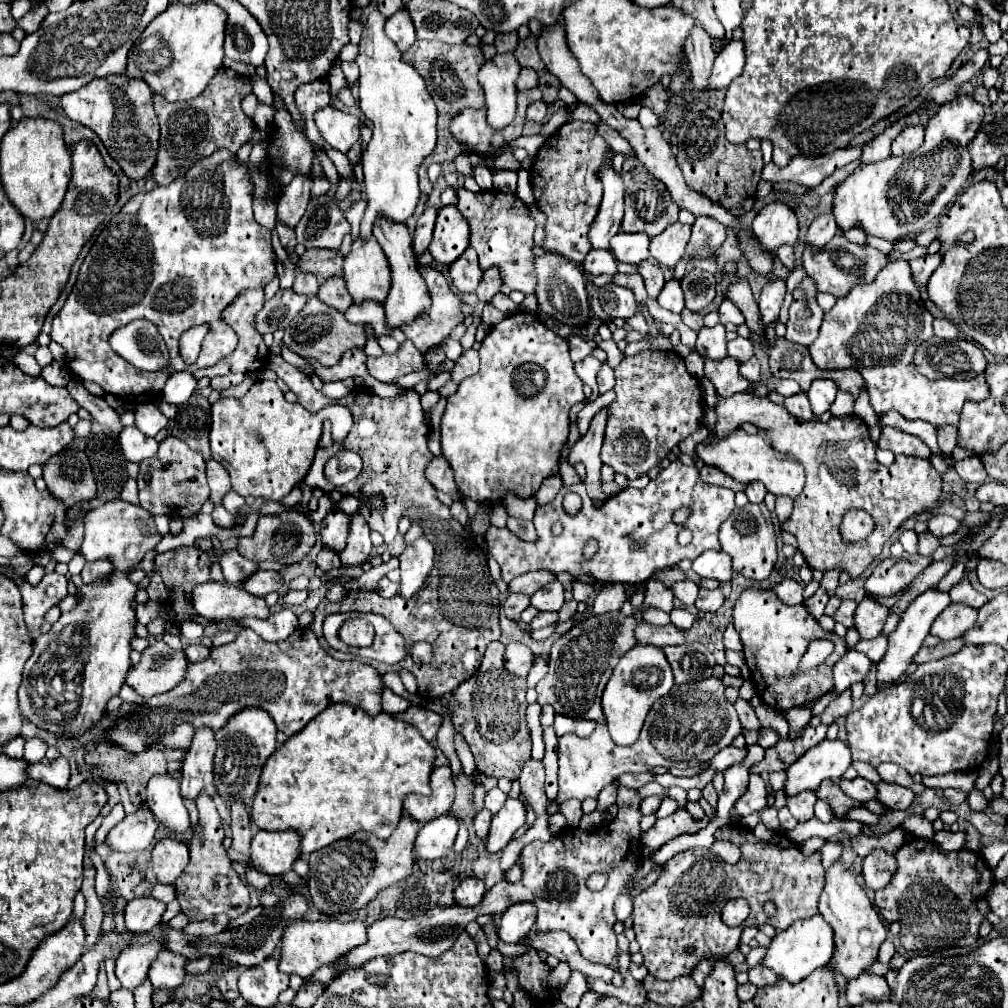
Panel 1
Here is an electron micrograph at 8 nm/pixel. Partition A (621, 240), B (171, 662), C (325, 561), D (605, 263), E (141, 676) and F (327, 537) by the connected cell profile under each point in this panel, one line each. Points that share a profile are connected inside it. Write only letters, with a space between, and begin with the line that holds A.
A
B E
C
D
F

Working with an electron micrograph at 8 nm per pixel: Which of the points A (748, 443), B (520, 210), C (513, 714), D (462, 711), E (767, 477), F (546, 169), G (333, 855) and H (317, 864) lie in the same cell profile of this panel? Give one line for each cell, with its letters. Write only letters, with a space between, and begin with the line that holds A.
A E
B
C D
F
G H

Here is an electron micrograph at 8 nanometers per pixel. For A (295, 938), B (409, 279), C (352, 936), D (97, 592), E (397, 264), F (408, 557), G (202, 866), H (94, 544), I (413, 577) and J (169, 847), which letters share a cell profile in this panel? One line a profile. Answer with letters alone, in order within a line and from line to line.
A C
B E
D
F I
G
H
J

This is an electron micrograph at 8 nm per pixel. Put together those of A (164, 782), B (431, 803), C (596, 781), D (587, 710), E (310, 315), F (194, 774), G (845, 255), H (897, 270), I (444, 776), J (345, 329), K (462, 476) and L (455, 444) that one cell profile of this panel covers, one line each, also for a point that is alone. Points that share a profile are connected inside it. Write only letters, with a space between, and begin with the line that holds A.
A
B I
C
D
E J
F
G
H
K L

